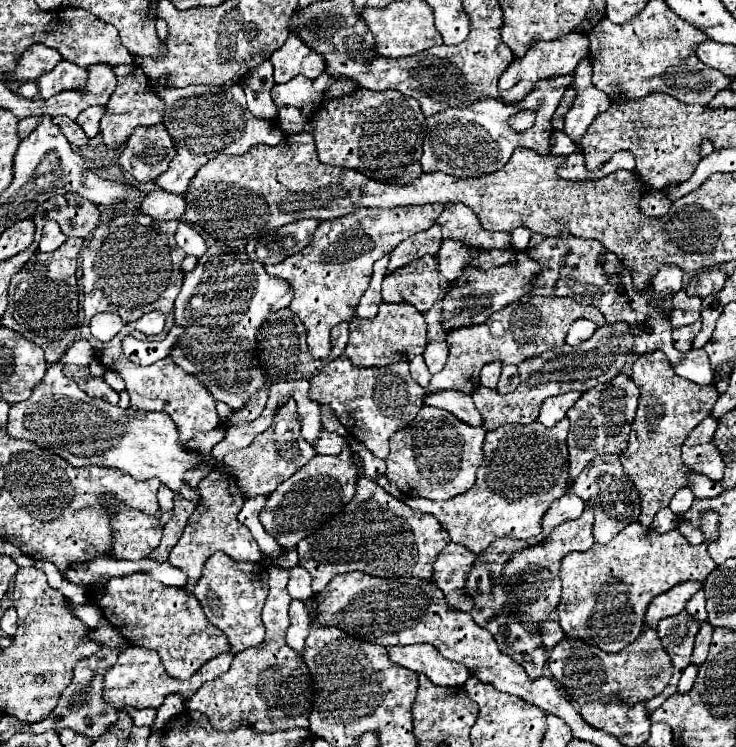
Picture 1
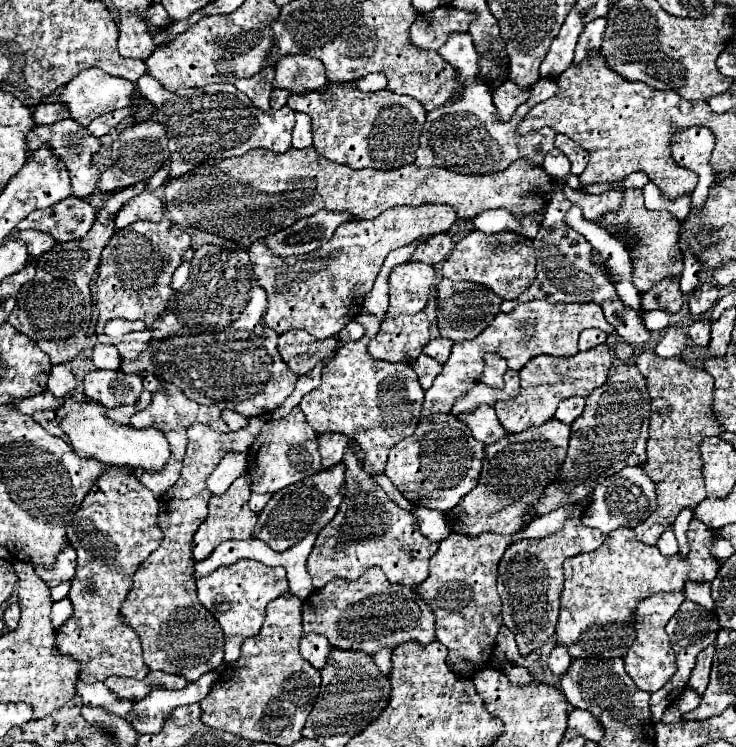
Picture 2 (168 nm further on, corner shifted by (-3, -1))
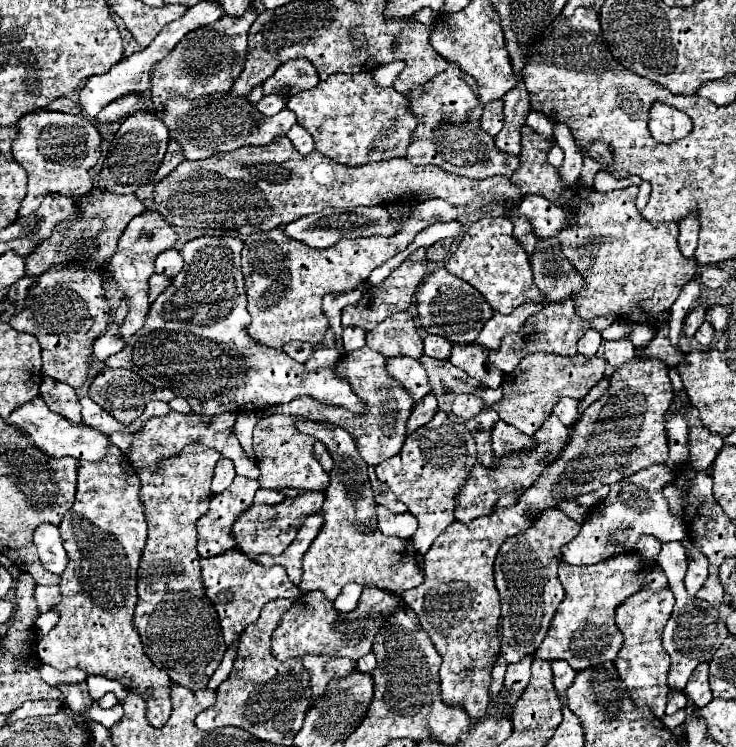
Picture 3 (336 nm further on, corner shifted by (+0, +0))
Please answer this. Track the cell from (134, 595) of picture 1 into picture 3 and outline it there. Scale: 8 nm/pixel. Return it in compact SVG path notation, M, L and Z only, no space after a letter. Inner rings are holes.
M189 444L173 458L159 462L157 472L145 468L137 470L141 480L139 496L145 508L149 536L139 562L139 602L133 622L151 662L165 670L175 684L189 690L207 688L209 678L227 650L217 610L205 596L195 530L195 522L209 510L211 478L219 458L221 454L217 454L217 450Z

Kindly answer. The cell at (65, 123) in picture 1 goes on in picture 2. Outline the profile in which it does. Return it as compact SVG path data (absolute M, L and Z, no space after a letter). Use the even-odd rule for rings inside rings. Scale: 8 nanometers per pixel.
M64 119L64 121L58 121L54 125L48 125L48 127L34 127L28 133L28 153L34 151L36 147L40 147L42 143L48 143L56 151L56 155L60 155L66 161L68 171L70 171L70 179L72 179L72 189L74 189L76 197L88 197L97 188L100 172L92 164L92 155L98 151L100 139L92 137L86 131L86 127L82 127L74 119Z

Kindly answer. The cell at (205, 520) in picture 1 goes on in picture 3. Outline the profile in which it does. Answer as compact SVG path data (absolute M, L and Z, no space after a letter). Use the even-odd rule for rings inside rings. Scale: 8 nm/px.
M237 476L225 492L211 498L207 514L203 514L197 520L199 532L197 550L201 558L217 556L235 546L231 536L233 522L237 520L237 514L241 514L241 510L245 510L253 502L257 488L259 488L257 480Z

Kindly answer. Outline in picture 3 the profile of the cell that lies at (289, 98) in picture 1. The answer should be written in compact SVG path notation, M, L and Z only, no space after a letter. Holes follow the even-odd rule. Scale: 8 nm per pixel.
M273 94L273 96L263 96L255 108L263 114L263 116L275 116L277 112L281 112L285 108L285 98Z

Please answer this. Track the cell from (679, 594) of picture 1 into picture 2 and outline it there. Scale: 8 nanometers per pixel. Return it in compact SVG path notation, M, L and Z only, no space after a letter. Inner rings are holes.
M680 591L680 593L660 593L660 595L652 595L640 601L640 607L636 609L636 625L638 625L636 641L624 657L626 673L634 679L638 689L654 693L660 687L664 687L664 683L676 673L676 657L674 657L674 651L670 649L670 641L664 627L666 627L666 621L678 611L684 599L686 595L684 591Z

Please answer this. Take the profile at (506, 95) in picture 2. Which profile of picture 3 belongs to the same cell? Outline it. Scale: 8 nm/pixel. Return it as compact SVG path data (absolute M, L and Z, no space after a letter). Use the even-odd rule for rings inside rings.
M489 102L485 104L485 112L481 116L481 128L489 136L497 136L503 128L503 102Z

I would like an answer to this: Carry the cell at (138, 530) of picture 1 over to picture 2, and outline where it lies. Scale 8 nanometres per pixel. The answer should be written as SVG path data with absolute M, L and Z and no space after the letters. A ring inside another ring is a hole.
M120 471L104 475L68 525L68 539L78 553L78 569L68 593L74 615L58 629L58 649L80 661L84 683L104 681L110 675L142 679L150 669L142 661L140 639L118 619L120 603L130 587L112 585L130 585L136 567L160 547L164 533L158 527L158 499Z

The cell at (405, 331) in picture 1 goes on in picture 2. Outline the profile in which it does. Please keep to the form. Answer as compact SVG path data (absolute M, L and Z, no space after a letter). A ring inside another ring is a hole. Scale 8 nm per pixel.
M402 313L398 317L384 319L380 331L368 343L368 353L380 361L412 365L428 341L430 323L426 319L426 313Z

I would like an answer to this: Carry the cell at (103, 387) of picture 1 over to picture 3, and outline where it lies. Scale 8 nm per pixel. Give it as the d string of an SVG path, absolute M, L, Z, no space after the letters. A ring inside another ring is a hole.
M105 368L103 372L99 372L89 388L89 398L99 404L105 412L109 412L115 420L119 420L121 424L131 424L135 418L139 418L145 410L145 404L151 400L163 400L169 402L175 398L175 394L171 390L165 388L155 388L149 382L145 382L141 376L133 374L131 370L123 370L123 368Z

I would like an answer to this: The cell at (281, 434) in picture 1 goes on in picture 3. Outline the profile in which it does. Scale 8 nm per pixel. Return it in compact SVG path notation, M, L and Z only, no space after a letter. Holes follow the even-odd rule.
M273 414L261 418L253 430L255 462L261 468L259 484L263 488L273 488L273 490L281 486L293 486L293 488L325 492L329 486L329 474L321 470L321 464L317 462L317 458L313 458L313 442L315 438L297 432L297 428L293 426L293 416Z

